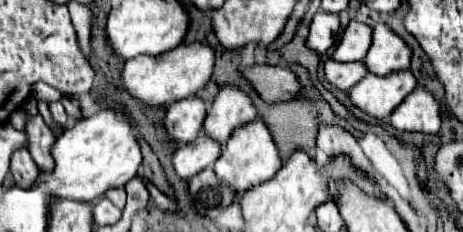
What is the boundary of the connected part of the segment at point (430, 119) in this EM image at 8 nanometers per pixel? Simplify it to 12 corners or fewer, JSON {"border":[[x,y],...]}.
{"border":[[417,87],[389,117],[399,131],[437,133],[441,103]]}

